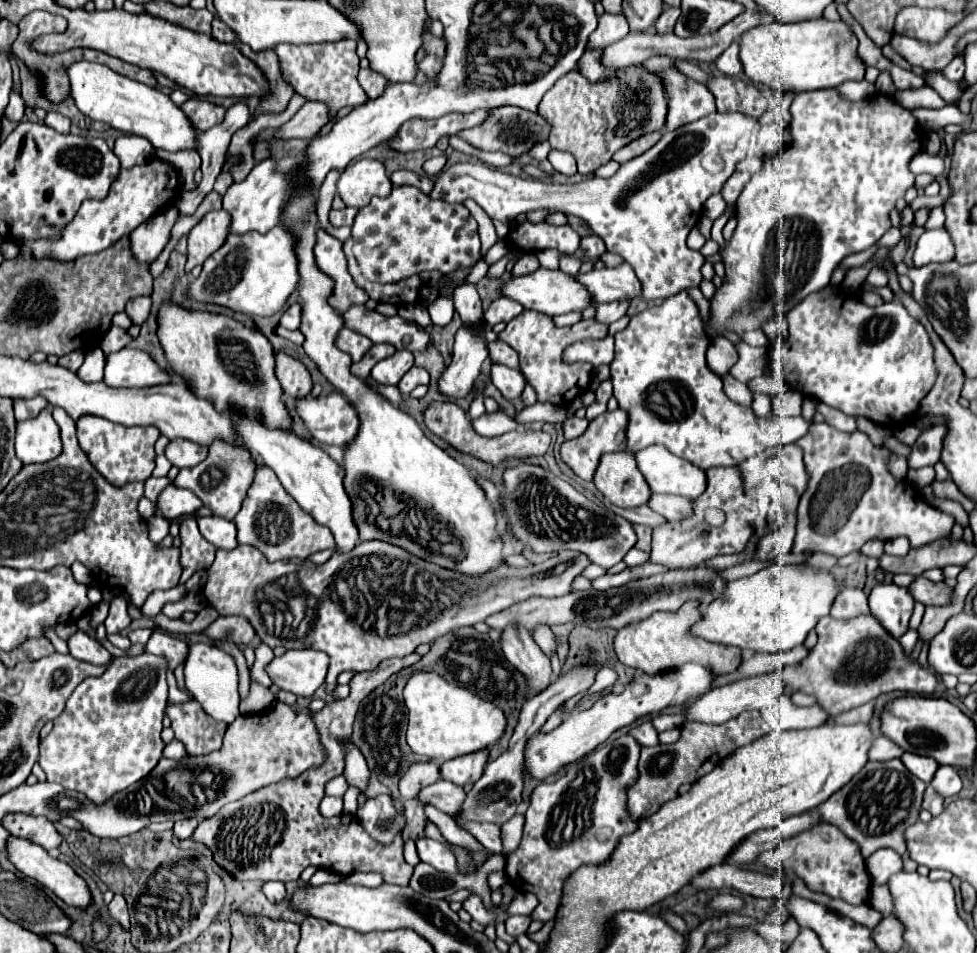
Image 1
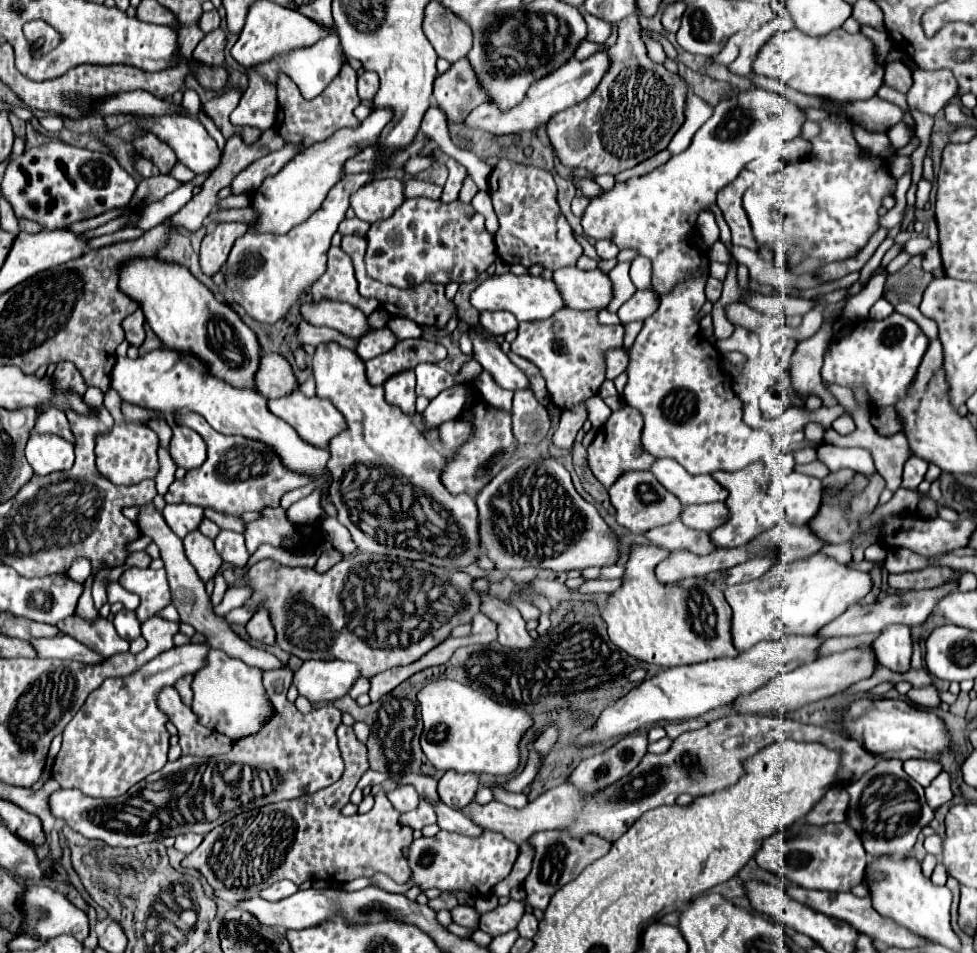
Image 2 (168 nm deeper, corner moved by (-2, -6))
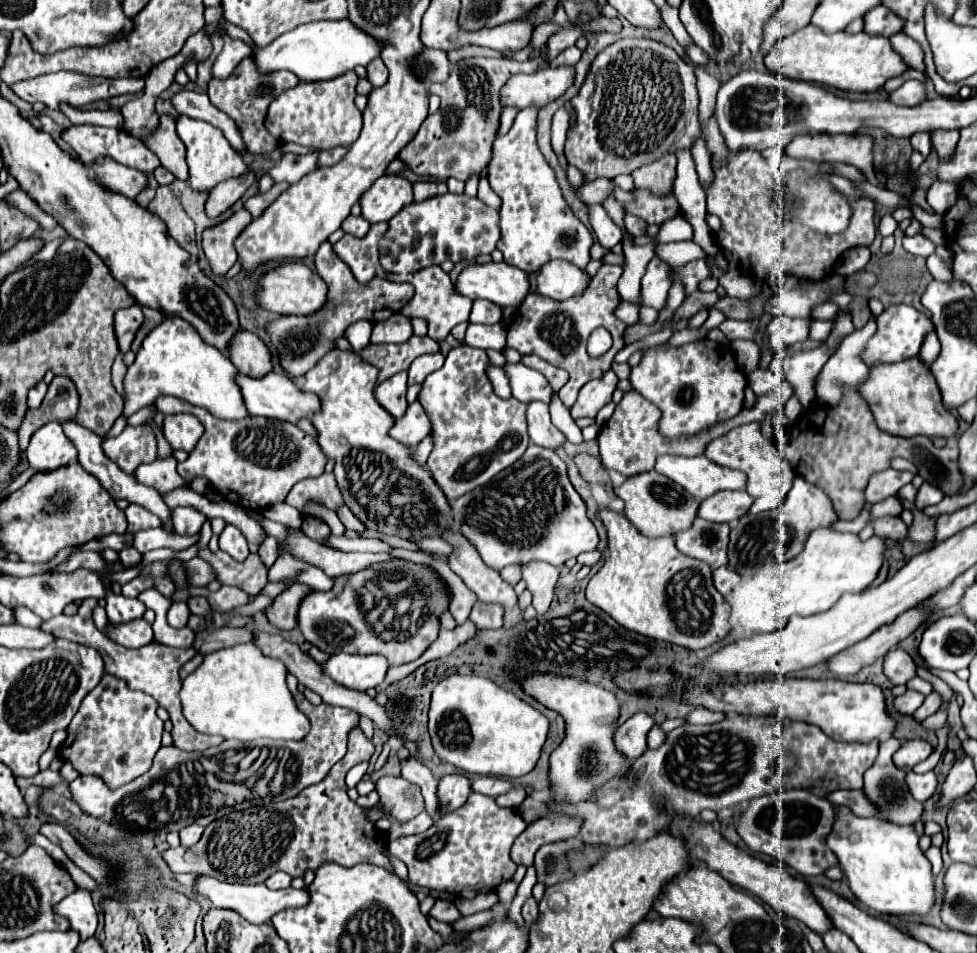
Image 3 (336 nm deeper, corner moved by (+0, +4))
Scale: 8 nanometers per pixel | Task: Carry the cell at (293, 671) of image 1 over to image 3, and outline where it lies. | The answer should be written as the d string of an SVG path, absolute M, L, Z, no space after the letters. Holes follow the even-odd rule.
M337 653L323 665L325 673L349 689L367 691L371 687L379 687L385 681L389 661L379 655L347 655Z

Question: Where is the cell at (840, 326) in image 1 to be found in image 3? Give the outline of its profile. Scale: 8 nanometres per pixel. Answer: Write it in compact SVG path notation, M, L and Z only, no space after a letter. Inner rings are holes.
M891 305L877 317L877 333L867 343L867 349L861 355L861 359L865 363L895 363L917 357L925 335L931 331L935 331L933 321L925 313L909 305Z

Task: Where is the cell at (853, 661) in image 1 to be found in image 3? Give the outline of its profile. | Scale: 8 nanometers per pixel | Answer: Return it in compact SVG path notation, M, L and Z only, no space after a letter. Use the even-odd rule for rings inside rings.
M907 691L903 697L899 697L899 699L895 699L893 701L893 709L897 711L897 713L901 713L901 715L911 715L921 703L923 703L923 695L921 693L915 693L915 691Z

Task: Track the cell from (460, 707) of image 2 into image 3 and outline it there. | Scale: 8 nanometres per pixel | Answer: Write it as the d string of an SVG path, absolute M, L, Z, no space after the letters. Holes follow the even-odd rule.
M451 675L443 679L431 697L429 709L429 733L439 759L455 765L463 773L473 775L493 775L493 777L523 777L539 761L541 749L547 741L549 719L515 697L513 693L497 687L493 681L475 675Z

